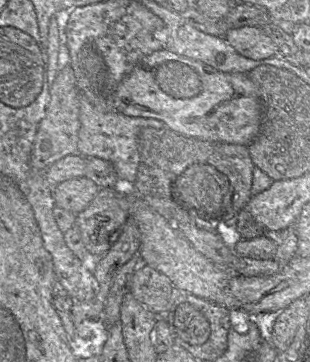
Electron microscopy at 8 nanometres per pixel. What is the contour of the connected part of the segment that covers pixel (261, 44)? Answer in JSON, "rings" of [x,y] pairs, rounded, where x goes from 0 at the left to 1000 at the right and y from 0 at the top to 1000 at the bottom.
{"rings":[[[832,72],[742,80],[723,105],[774,152],[803,163],[848,166],[890,146],[890,127]]]}

